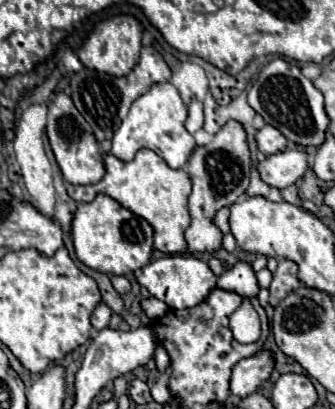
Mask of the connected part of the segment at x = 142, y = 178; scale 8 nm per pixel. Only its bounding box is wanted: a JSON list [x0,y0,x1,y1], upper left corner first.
[66,148,190,254]

